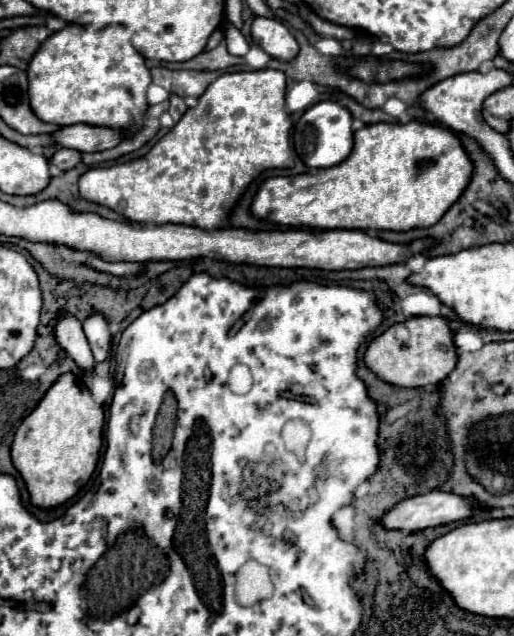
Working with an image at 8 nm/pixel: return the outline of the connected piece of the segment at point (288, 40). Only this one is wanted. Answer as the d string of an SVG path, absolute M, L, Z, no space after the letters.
M255 17L251 25L251 41L273 59L291 61L299 53L299 43L295 41L295 37L283 23L275 19Z

